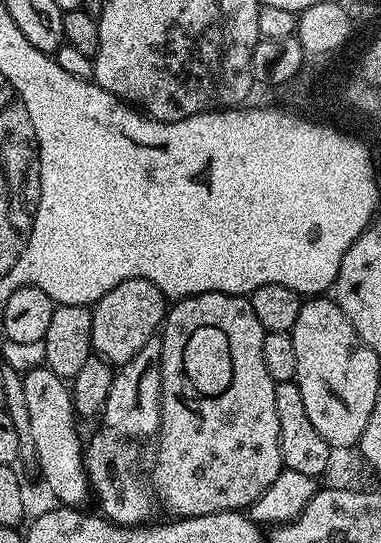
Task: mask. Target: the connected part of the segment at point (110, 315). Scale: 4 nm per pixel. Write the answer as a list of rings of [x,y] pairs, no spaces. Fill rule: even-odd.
[[[133,277],[118,283],[105,293],[91,308],[91,350],[112,365],[127,362],[140,348],[155,336],[168,312],[168,299],[150,280]]]

